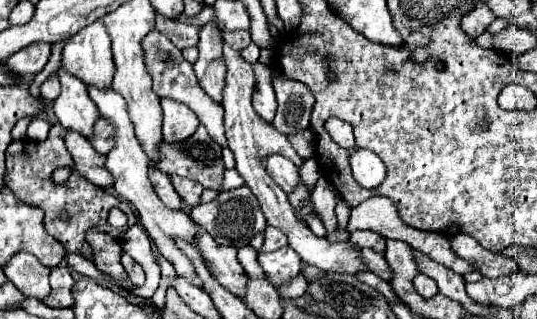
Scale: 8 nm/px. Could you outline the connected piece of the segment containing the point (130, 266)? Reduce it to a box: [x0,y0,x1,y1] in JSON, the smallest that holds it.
[122,252,144,286]

